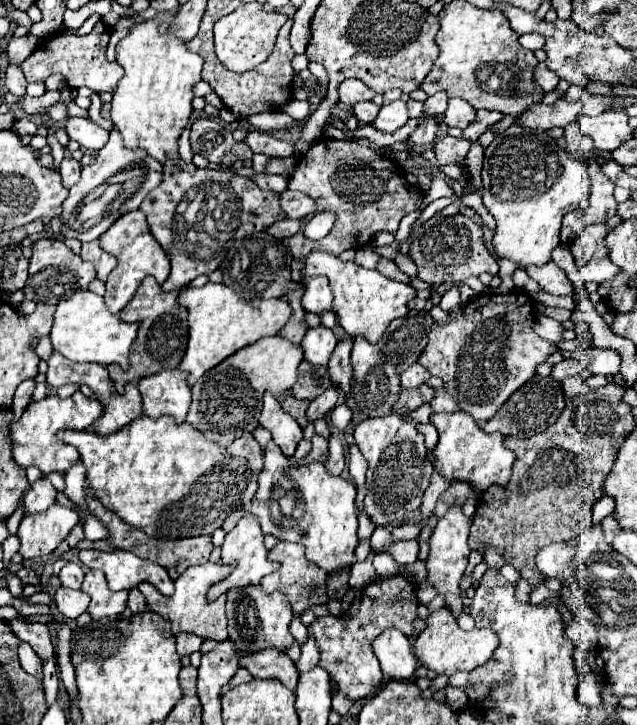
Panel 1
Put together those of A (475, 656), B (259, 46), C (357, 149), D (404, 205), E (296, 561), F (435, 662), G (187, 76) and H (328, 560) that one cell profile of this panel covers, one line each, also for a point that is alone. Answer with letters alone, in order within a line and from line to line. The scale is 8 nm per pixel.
A F
B
C D
E
G
H

